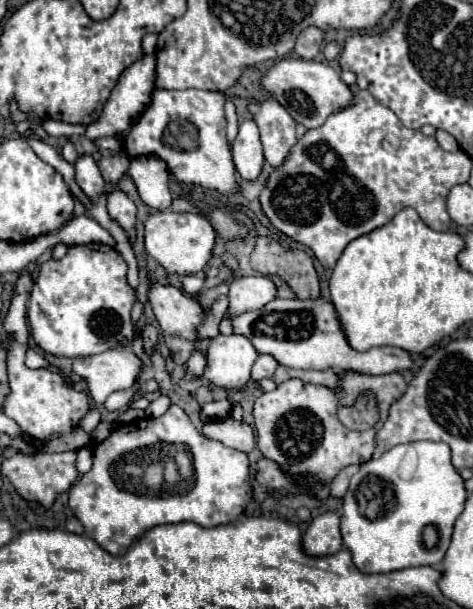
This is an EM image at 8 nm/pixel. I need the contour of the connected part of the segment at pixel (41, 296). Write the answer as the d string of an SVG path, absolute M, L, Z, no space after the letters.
M106 244L70 246L64 258L44 262L28 300L28 322L36 346L52 356L84 358L132 342L130 312L136 292L128 286L126 272L122 254Z

